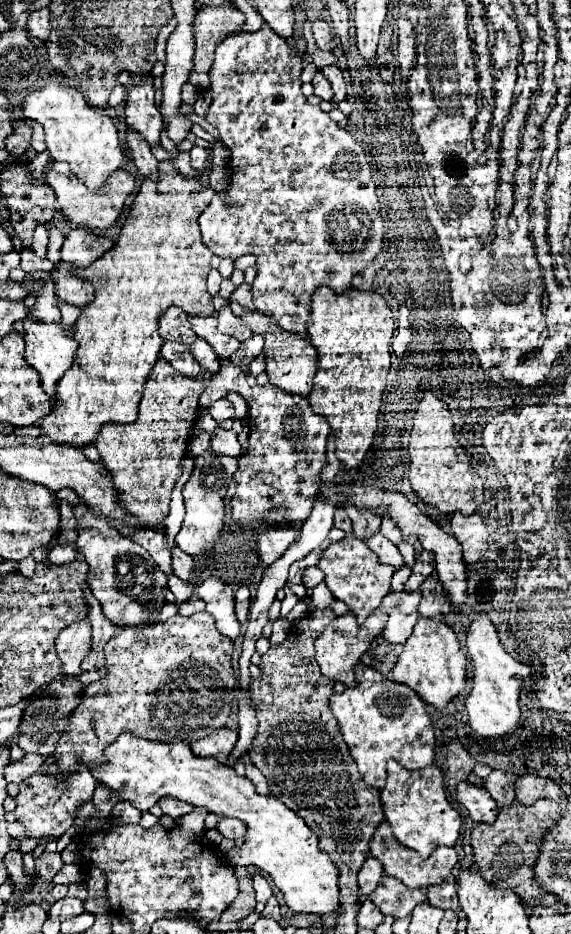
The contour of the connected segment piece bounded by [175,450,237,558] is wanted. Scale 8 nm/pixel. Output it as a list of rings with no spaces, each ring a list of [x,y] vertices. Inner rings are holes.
[[[207,450],[205,454],[195,458],[195,468],[193,474],[189,478],[189,482],[183,486],[183,502],[185,502],[185,520],[183,526],[177,534],[177,546],[199,558],[201,554],[205,554],[205,550],[209,548],[209,544],[219,542],[221,538],[221,530],[223,530],[223,514],[225,514],[225,504],[223,504],[223,494],[227,492],[227,484],[231,482],[233,474],[237,468],[237,460],[223,456],[223,454],[215,454],[213,450]]]

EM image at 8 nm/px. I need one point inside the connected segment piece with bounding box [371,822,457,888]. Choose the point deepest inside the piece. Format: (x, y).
(401, 862)

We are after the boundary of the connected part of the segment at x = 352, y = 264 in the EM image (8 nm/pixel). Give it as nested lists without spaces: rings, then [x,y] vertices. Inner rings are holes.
[[[267,24],[255,34],[241,32],[239,36],[229,36],[217,46],[211,68],[213,102],[205,120],[219,130],[223,144],[231,152],[227,166],[233,174],[227,198],[233,206],[227,208],[215,196],[199,216],[199,226],[203,244],[215,256],[231,260],[247,252],[257,256],[259,274],[253,282],[255,308],[271,316],[287,332],[307,338],[305,326],[311,294],[320,286],[333,288],[337,294],[351,286],[351,278],[371,262],[375,252],[381,252],[379,240],[383,248],[383,214],[379,212],[379,200],[375,200],[379,180],[373,174],[373,162],[345,128],[339,128],[321,108],[307,104],[301,92],[301,70],[297,52]],[[341,236],[363,236],[363,240],[347,256],[341,248]]]

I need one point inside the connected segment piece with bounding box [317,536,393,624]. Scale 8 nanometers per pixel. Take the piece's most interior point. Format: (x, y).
(353, 573)

